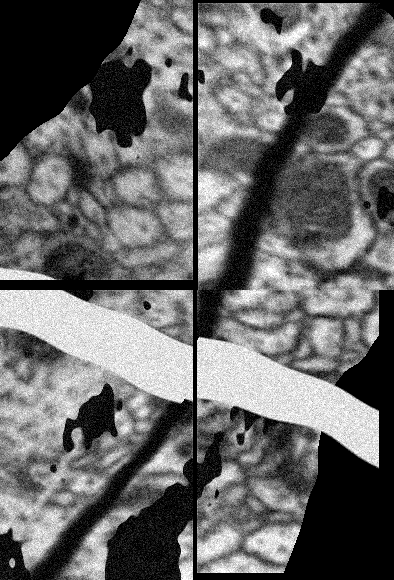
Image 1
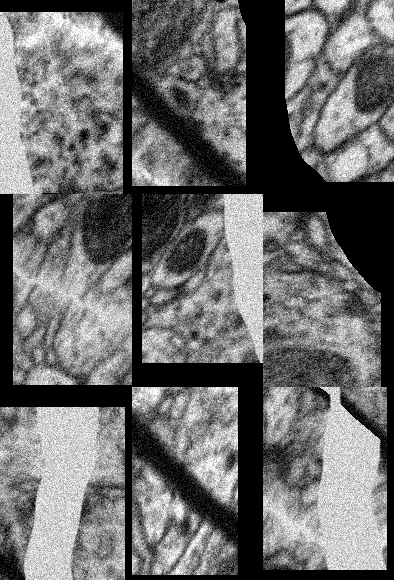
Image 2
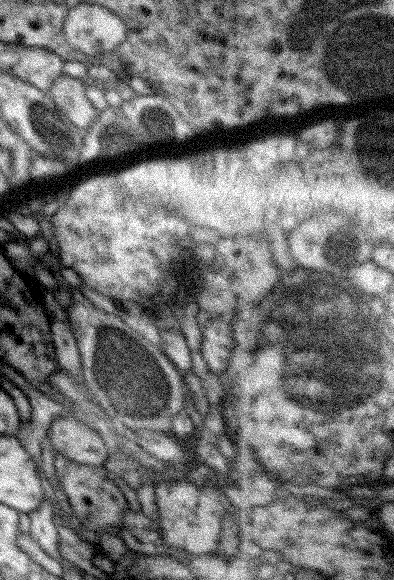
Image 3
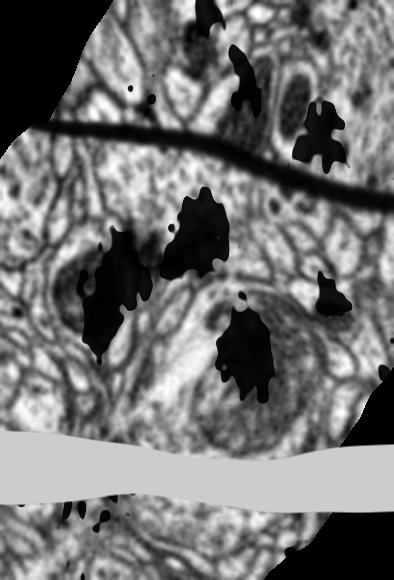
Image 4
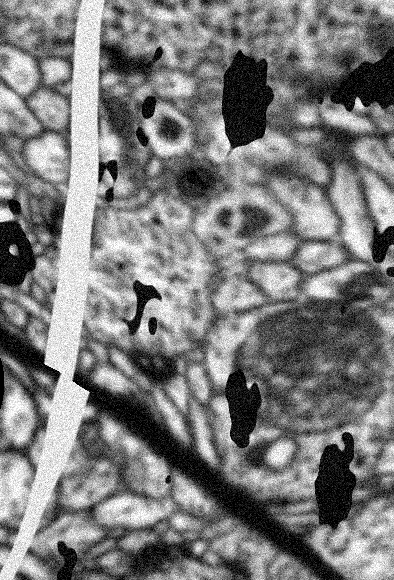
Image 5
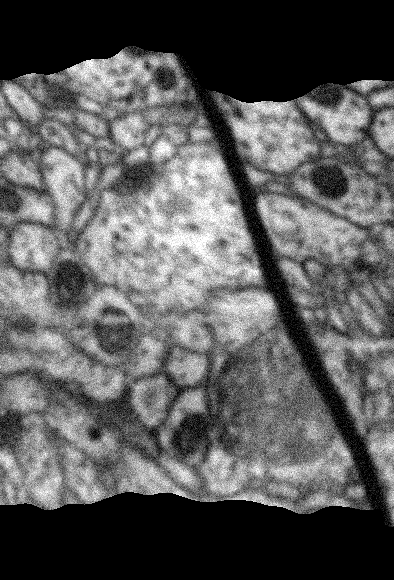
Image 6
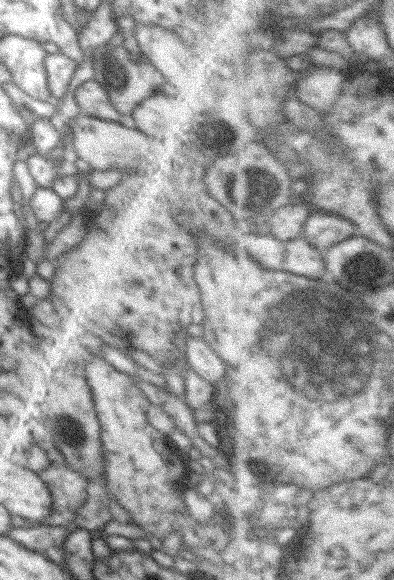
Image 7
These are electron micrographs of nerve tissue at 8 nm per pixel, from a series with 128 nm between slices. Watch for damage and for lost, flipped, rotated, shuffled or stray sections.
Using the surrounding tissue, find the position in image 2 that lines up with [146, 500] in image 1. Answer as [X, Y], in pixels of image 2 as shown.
[192, 524]

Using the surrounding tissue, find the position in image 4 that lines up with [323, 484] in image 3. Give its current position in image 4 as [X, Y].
[150, 537]

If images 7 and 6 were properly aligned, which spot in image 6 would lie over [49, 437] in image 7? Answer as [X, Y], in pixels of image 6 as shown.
[339, 160]

